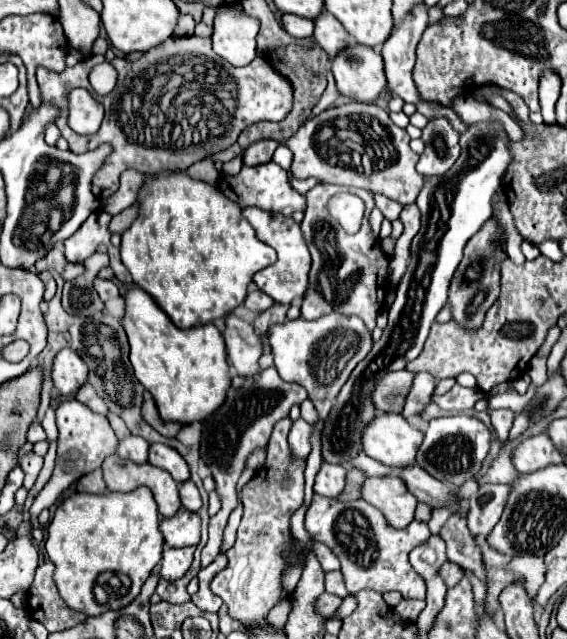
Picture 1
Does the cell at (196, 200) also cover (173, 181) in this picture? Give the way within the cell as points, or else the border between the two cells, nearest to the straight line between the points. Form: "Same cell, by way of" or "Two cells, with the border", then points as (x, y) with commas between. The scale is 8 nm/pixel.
Same cell, by way of (190, 203)

